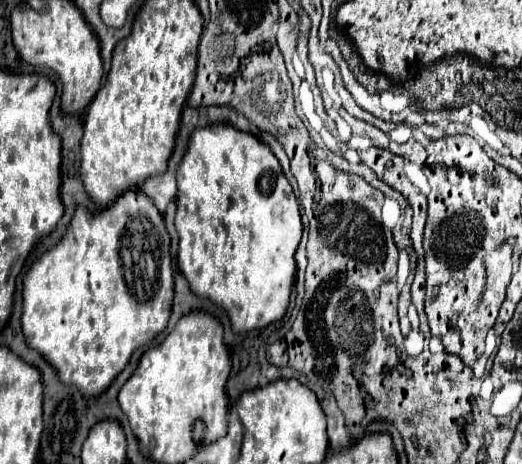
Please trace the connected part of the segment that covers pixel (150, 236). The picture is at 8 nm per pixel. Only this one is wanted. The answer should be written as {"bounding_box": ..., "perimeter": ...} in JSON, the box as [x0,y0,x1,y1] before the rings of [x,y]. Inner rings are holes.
{"bounding_box":[23,189,173,399],"perimeter":[[[129,189],[111,207],[89,213],[79,207],[65,237],[43,253],[23,279],[23,333],[27,345],[39,351],[57,371],[63,385],[73,385],[83,397],[95,399],[119,371],[129,363],[135,349],[147,345],[161,333],[171,315],[173,303],[173,269],[169,253],[169,233],[153,201]]]}

